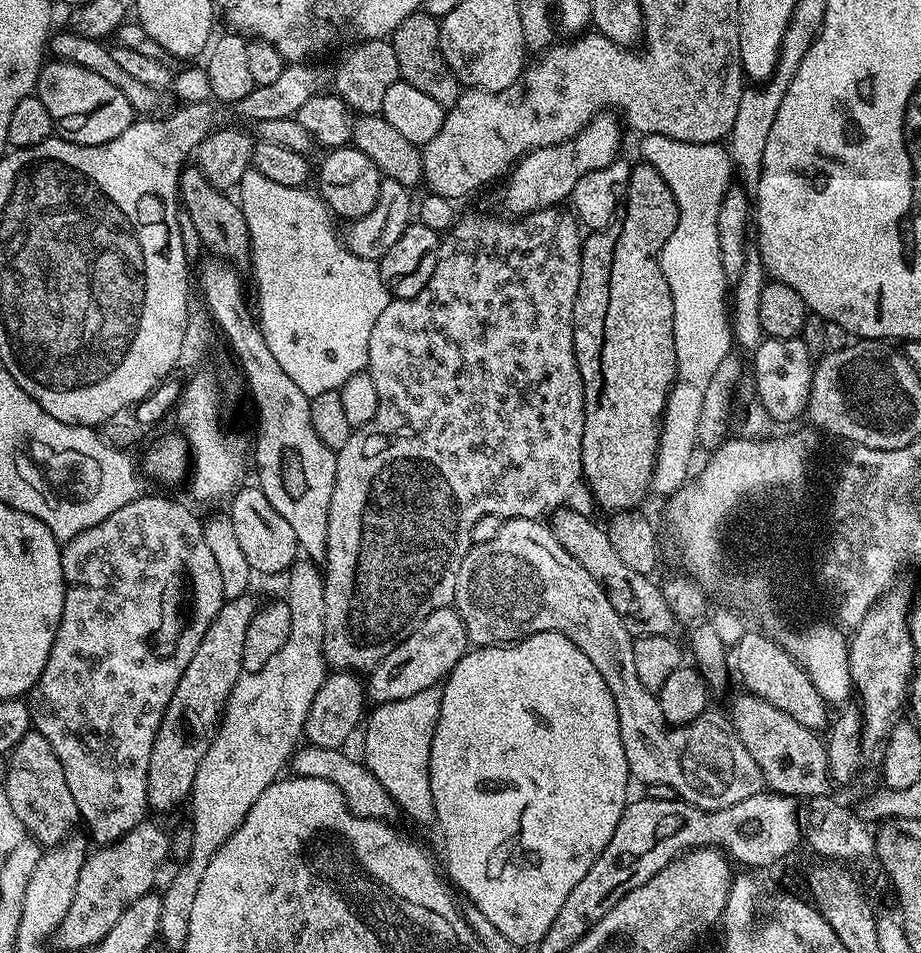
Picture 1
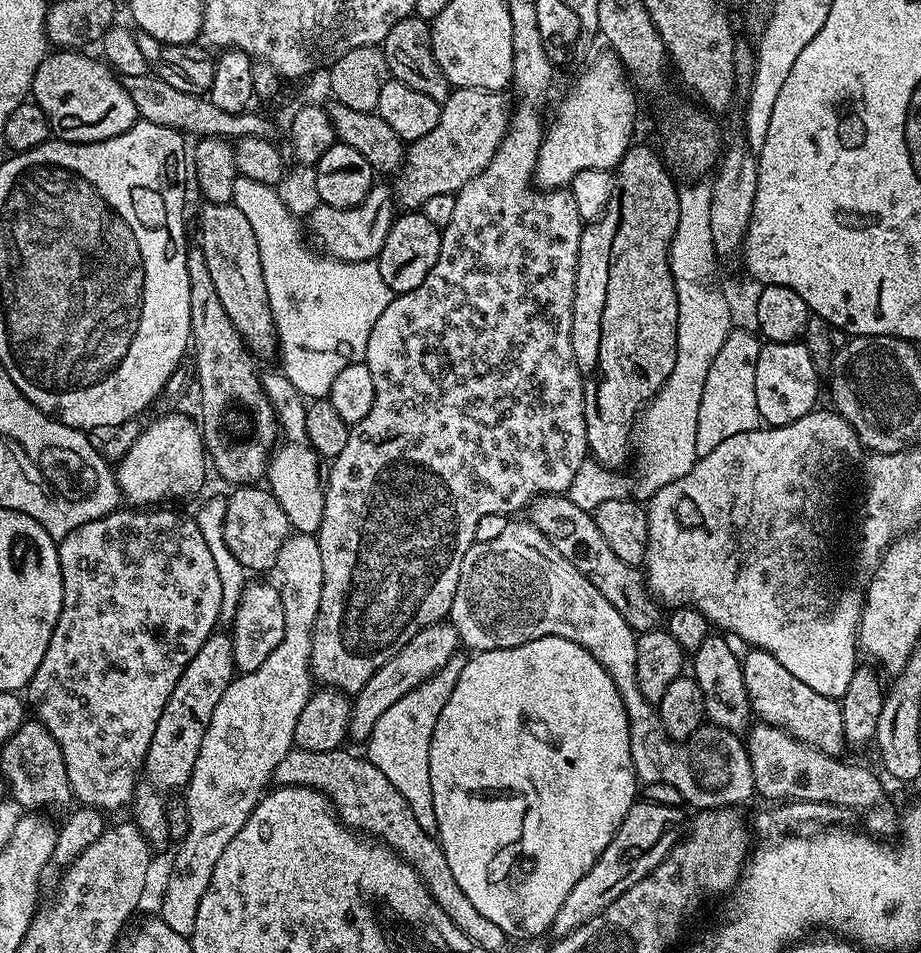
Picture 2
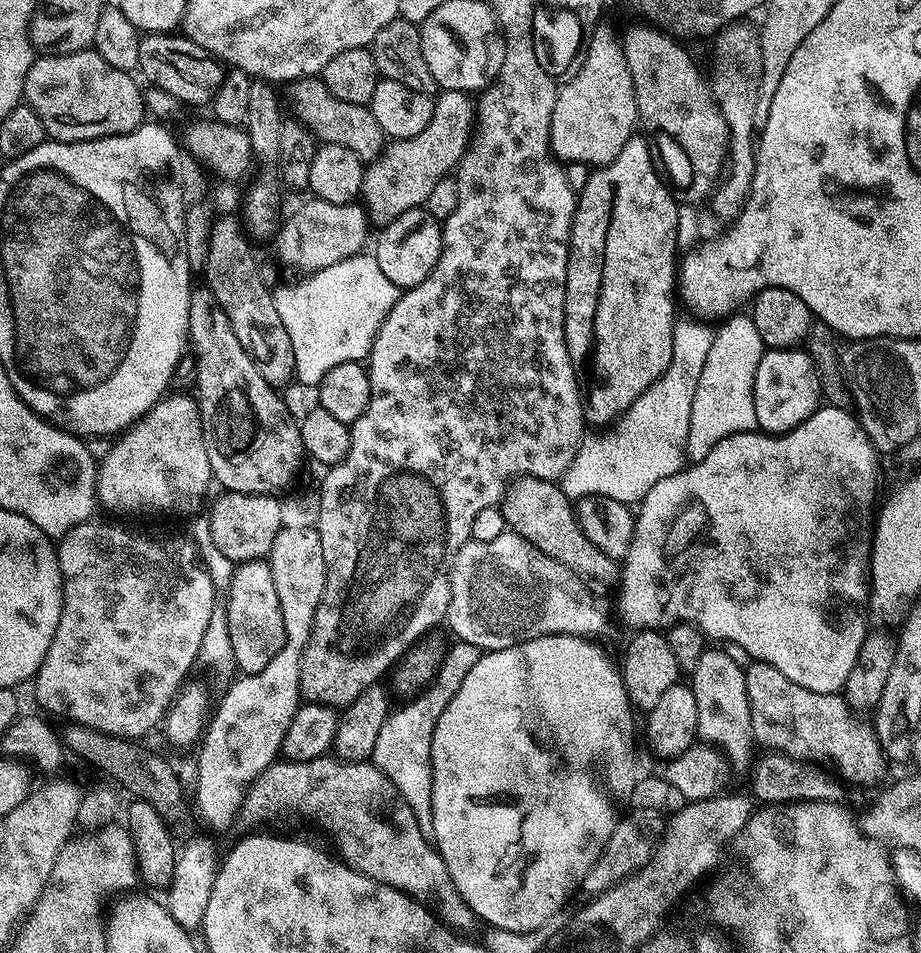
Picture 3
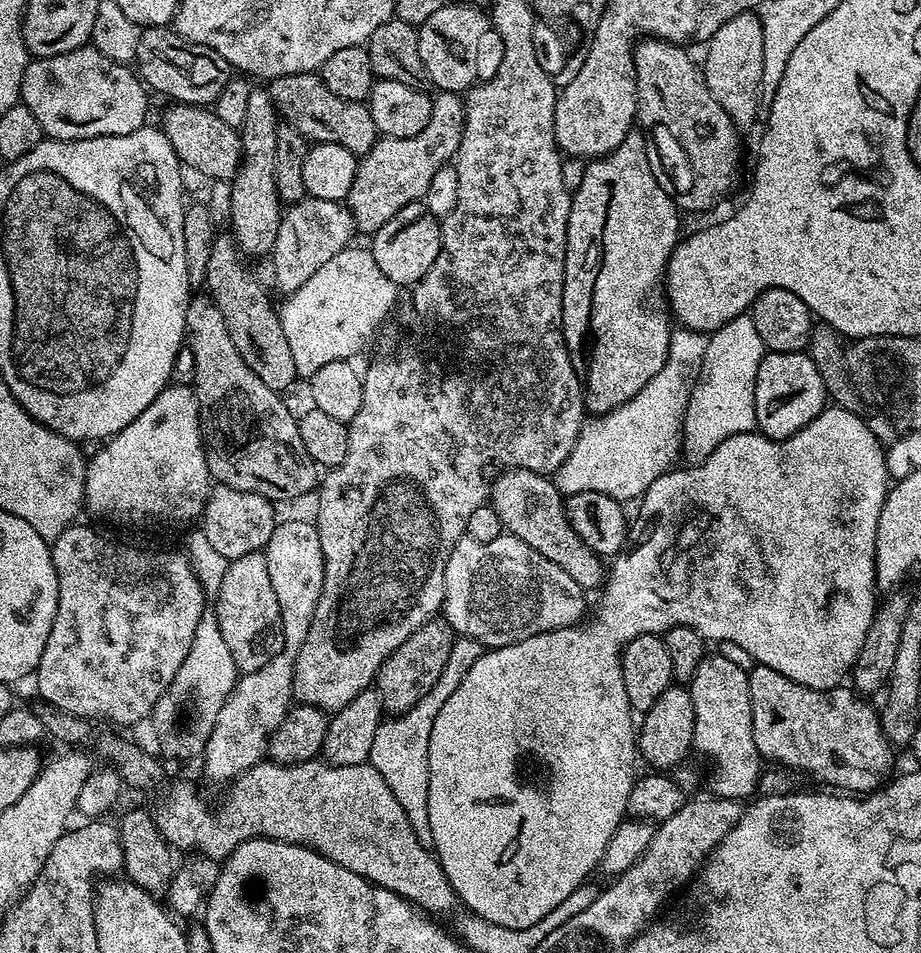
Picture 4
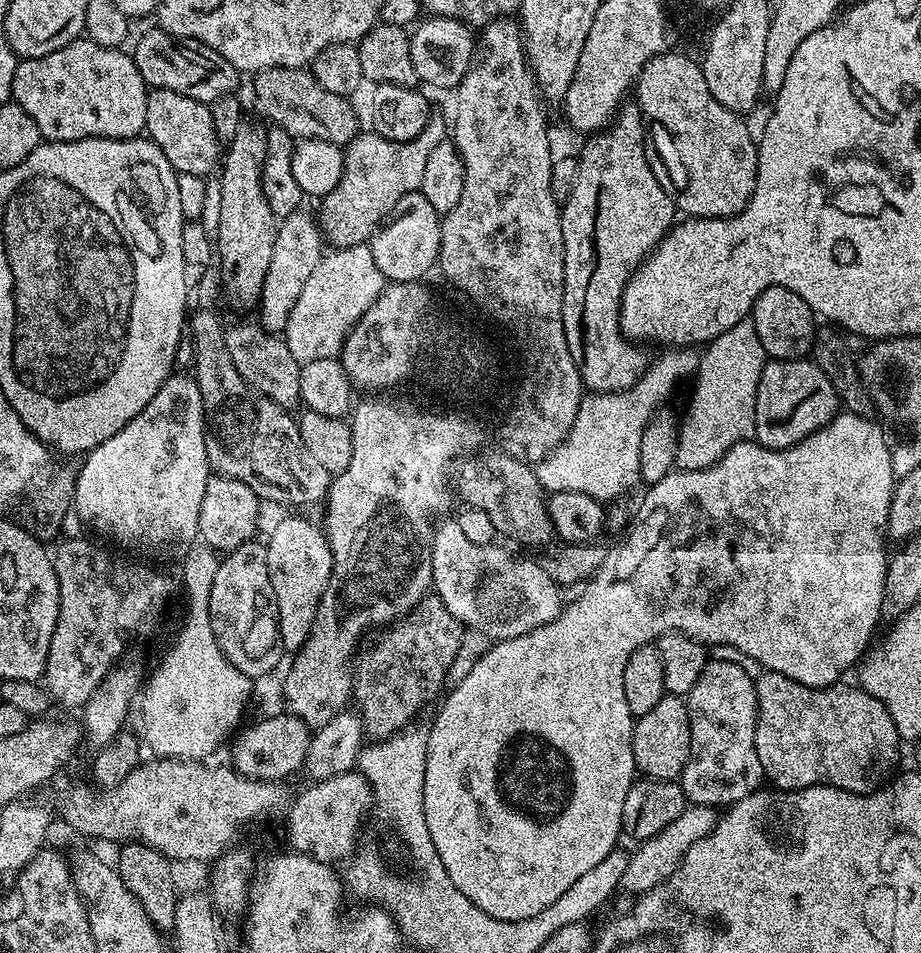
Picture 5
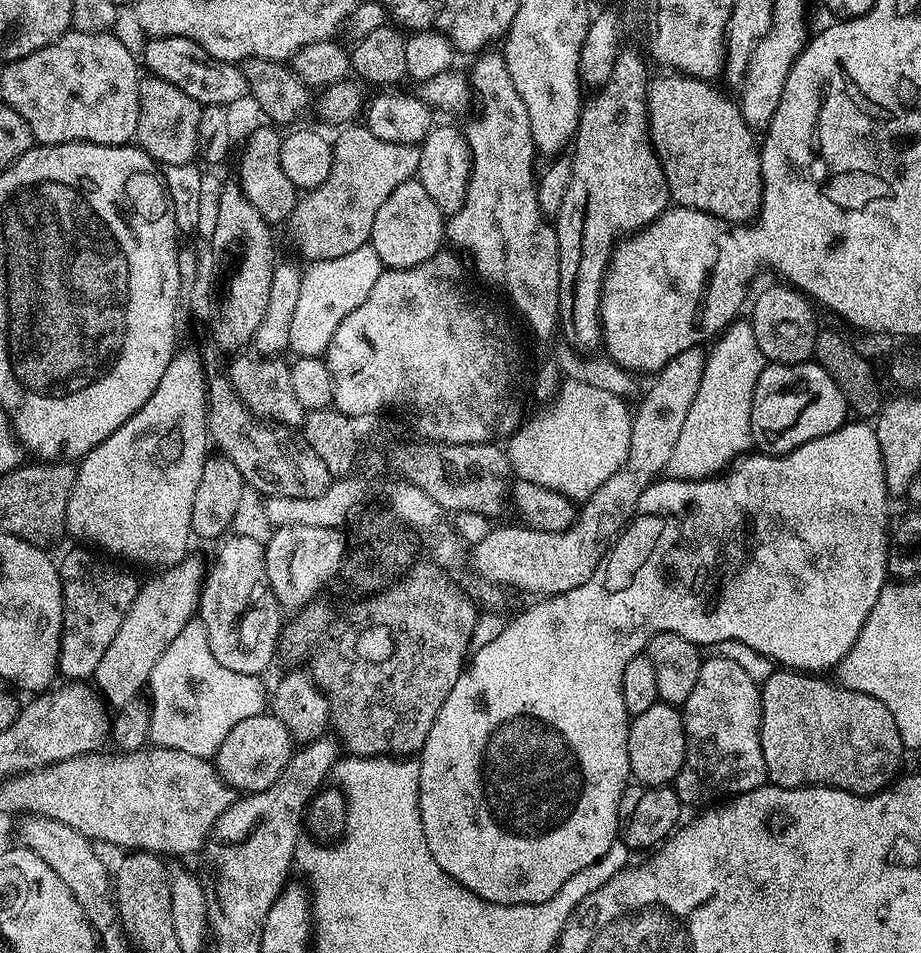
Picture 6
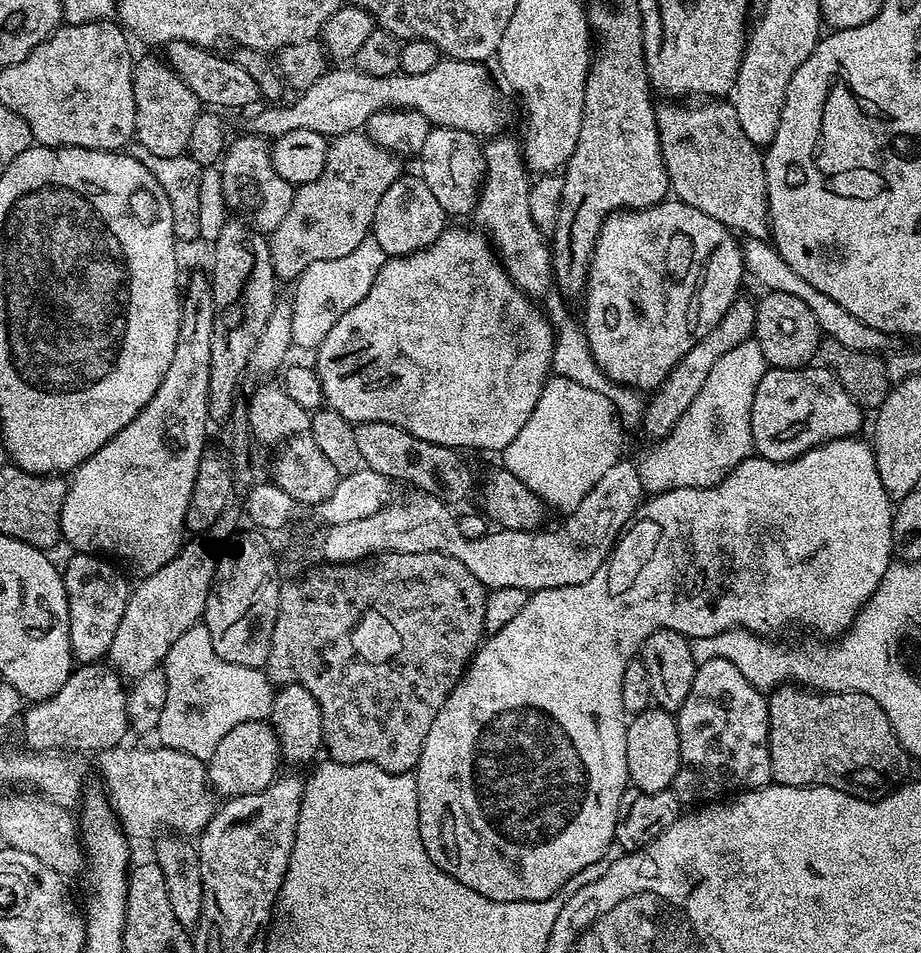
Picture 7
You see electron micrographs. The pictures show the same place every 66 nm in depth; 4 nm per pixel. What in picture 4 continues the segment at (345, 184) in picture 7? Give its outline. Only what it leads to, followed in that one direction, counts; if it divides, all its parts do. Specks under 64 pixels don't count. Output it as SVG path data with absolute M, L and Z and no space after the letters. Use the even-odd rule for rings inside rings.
M441 92L435 93L432 102L432 113L430 122L426 122L426 127L414 134L414 138L394 138L385 136L377 139L373 147L364 155L359 157L354 174L354 186L350 186L350 194L346 199L346 207L352 214L352 221L356 224L357 233L371 234L386 226L402 206L423 201L426 189L430 187L430 181L434 179L434 174L444 164L449 163L455 157L460 145L460 135L464 129L464 101L457 93Z

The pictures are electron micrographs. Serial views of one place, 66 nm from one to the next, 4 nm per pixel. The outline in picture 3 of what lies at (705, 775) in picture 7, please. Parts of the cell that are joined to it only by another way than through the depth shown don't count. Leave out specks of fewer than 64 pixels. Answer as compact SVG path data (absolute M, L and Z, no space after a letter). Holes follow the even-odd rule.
M708 646L694 669L696 677L690 680L690 686L694 690L694 698L698 701L698 736L701 741L719 746L733 765L744 764L752 756L754 741L752 738L752 723L750 722L750 698L746 698L746 678L744 668L730 654L726 654L723 647Z

